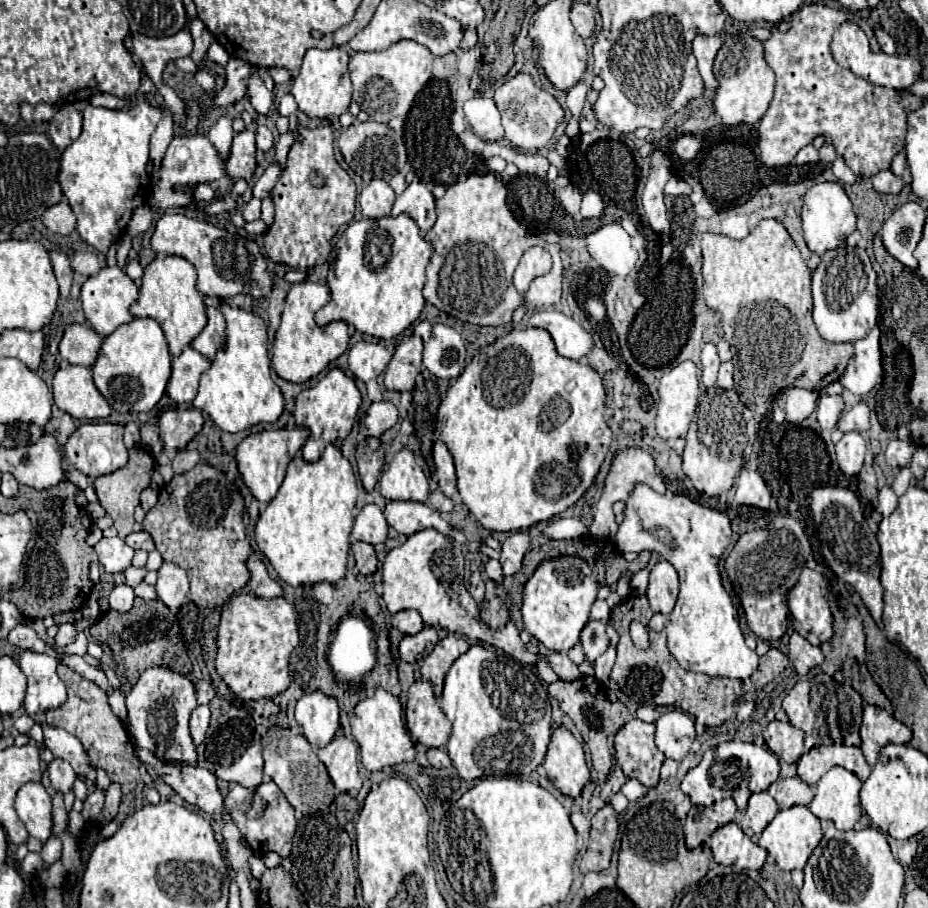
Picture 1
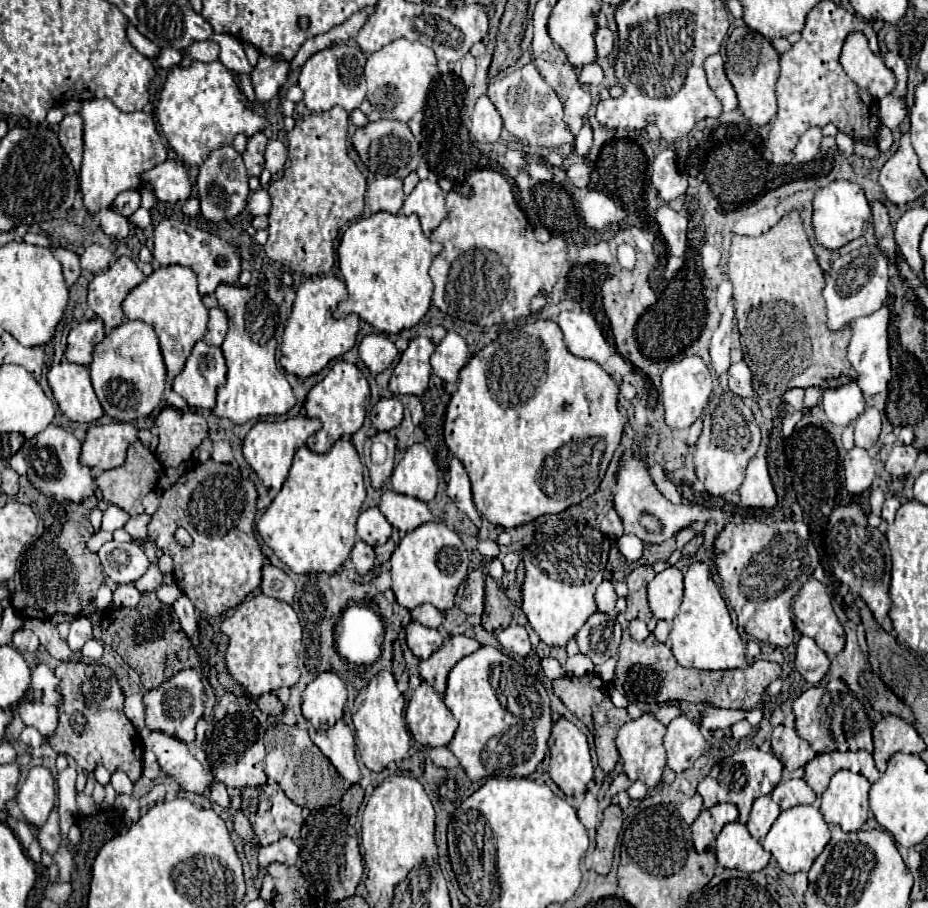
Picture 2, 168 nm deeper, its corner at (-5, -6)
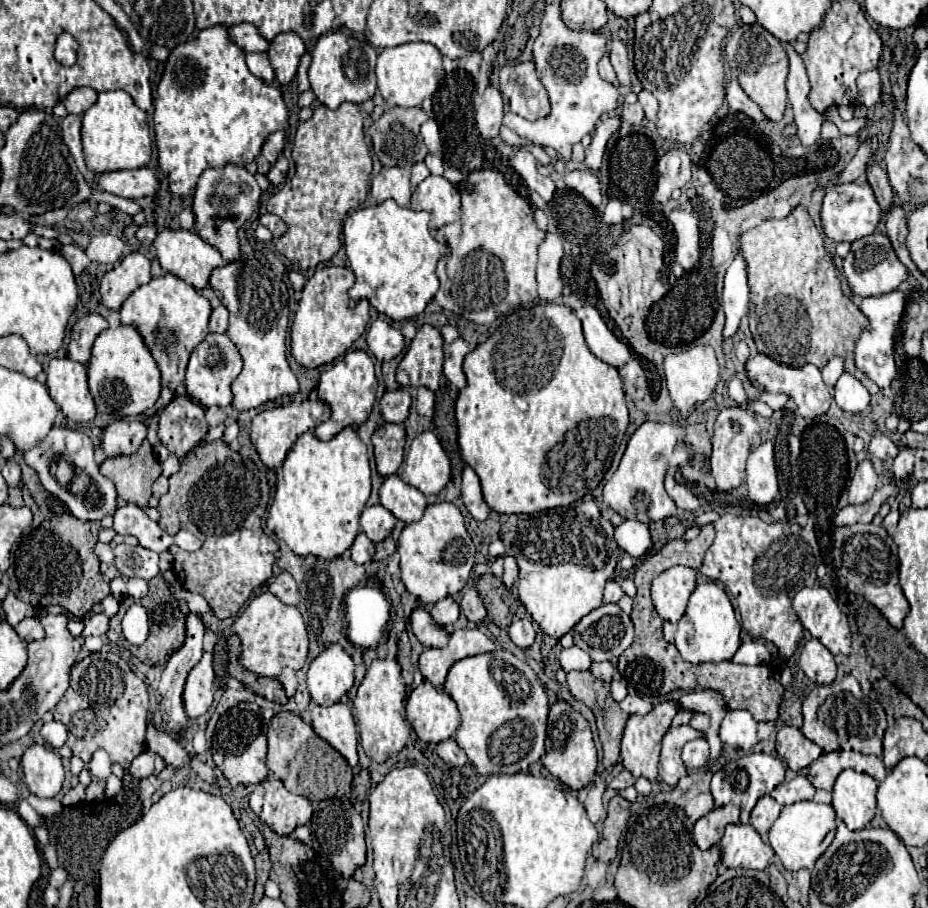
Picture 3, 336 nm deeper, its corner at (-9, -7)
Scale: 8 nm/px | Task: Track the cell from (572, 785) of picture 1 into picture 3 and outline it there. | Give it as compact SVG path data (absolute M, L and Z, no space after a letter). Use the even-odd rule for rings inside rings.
M557 699L557 703L549 705L549 721L547 721L547 739L545 739L545 755L541 757L541 763L545 769L569 785L571 789L579 791L587 787L595 779L595 767L597 767L597 749L593 743L593 735L589 729L587 719L573 709L571 703Z

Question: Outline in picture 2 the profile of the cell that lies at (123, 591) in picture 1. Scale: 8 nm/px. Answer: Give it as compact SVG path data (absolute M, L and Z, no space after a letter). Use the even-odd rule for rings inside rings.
M121 584L113 590L113 604L117 608L135 608L141 592L133 584Z

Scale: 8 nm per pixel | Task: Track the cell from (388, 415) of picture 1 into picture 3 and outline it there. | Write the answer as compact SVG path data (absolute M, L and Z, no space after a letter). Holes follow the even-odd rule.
M395 389L395 391L385 391L381 403L381 413L383 419L389 423L403 423L409 415L411 407L411 395L405 389Z

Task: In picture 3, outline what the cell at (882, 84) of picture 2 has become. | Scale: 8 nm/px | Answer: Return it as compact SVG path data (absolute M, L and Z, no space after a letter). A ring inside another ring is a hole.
M871 69L859 75L857 79L857 103L873 107L881 97L881 79L879 71Z

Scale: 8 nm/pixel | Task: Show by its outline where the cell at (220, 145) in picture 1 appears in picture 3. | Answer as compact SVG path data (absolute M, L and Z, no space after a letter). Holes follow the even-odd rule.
M227 165L221 169L207 169L195 189L195 201L193 201L193 215L195 215L195 229L199 231L199 237L213 245L225 261L239 259L239 229L243 223L253 215L253 211L259 207L261 189L255 181L255 177L245 167Z

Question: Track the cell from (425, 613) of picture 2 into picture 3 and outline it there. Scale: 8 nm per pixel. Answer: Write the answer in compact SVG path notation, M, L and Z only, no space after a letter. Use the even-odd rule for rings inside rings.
M445 597L431 607L431 615L439 625L451 625L459 619L459 605L453 597Z

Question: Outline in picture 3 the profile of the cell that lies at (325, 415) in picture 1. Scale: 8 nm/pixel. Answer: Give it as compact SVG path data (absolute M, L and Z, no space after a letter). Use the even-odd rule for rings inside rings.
M355 349L349 351L343 359L337 359L333 367L321 375L321 381L317 385L319 399L331 405L331 417L315 429L315 435L327 441L335 437L343 427L365 423L375 403L375 389L377 389L377 377L373 371L373 361L365 351Z

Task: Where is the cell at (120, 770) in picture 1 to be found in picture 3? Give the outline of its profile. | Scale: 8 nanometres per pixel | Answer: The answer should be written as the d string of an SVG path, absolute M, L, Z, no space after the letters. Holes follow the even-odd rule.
M95 651L71 669L71 685L63 699L55 705L53 715L57 721L67 725L67 745L73 749L75 757L89 763L97 749L105 749L109 751L113 763L129 769L131 761L147 749L147 709L149 691L145 681L137 677L119 655L111 651Z

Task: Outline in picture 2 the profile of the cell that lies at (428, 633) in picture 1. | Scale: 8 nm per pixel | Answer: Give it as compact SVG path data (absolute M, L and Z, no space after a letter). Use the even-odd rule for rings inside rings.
M411 622L407 626L407 646L417 658L427 660L435 650L441 648L441 644L443 644L443 638L439 630L425 628L419 622Z

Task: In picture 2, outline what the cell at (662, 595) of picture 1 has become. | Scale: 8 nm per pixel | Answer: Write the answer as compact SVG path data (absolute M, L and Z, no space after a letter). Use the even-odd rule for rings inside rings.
M671 566L659 572L647 588L649 594L649 608L655 618L671 622L683 600L684 593L684 576L679 568Z

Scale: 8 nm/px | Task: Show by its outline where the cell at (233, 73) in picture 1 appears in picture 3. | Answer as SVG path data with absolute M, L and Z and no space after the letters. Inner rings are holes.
M295 31L279 33L271 41L267 53L269 53L271 65L275 67L275 75L277 75L275 81L279 85L283 85L283 83L289 83L295 77L299 59L305 53L305 43Z

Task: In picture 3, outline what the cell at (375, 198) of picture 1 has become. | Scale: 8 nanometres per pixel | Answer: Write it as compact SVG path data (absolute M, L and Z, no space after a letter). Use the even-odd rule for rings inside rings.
M383 167L379 175L373 177L371 195L377 203L385 199L395 199L401 207L407 207L411 201L411 185L409 185L409 169L407 167Z

